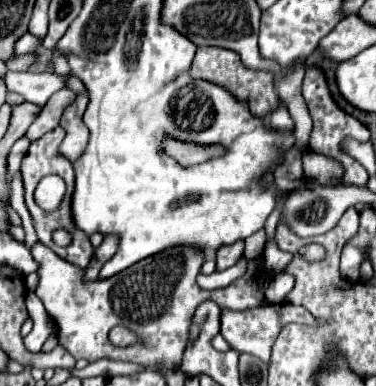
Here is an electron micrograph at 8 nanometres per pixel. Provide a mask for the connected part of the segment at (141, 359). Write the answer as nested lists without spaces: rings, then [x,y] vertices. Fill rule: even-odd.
[[[44,244],[32,246],[32,256],[40,262],[40,282],[36,288],[36,296],[44,302],[48,314],[58,326],[58,342],[66,348],[76,360],[84,358],[88,362],[96,362],[100,358],[134,362],[140,366],[160,364],[168,370],[176,370],[182,362],[190,324],[196,308],[212,300],[220,308],[228,310],[248,310],[260,306],[264,300],[264,282],[267,274],[258,274],[264,268],[263,257],[251,260],[244,276],[236,278],[230,286],[215,290],[202,290],[196,284],[196,276],[204,262],[204,256],[198,250],[190,248],[170,248],[158,256],[144,258],[134,266],[126,268],[120,274],[114,274],[104,280],[84,280],[84,270],[62,260]],[[112,326],[128,326],[134,328],[136,334],[142,336],[142,344],[134,344],[130,348],[116,348],[108,342],[108,332]]]

